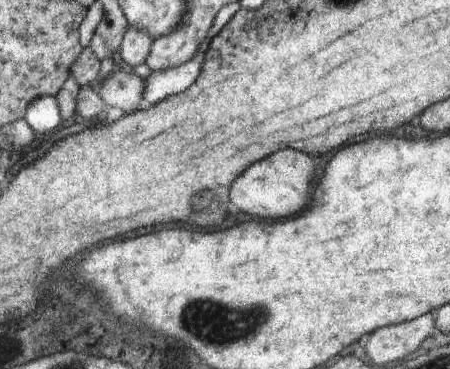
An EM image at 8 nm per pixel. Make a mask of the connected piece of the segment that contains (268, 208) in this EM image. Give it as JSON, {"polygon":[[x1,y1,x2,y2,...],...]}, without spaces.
{"polygon":[[283,149,243,171,229,187,229,201,243,213,251,213,261,219,283,219,299,213,307,205,313,173,315,169,307,155]]}

